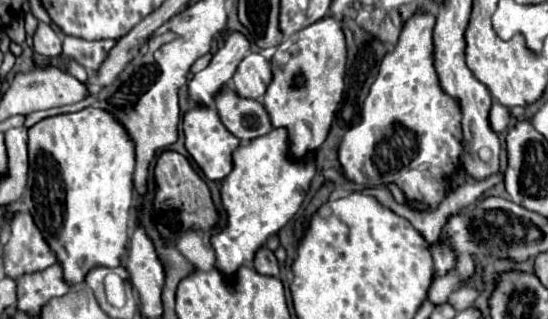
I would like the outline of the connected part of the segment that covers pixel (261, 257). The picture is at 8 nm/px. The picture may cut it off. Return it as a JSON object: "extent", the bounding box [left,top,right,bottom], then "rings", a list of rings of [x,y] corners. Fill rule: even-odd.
{"extent":[253,246,279,276],"rings":[[[261,246],[261,248],[255,252],[253,266],[255,266],[255,270],[257,270],[259,274],[265,274],[265,276],[279,276],[279,266],[277,266],[275,254],[273,254],[267,246]]]}

